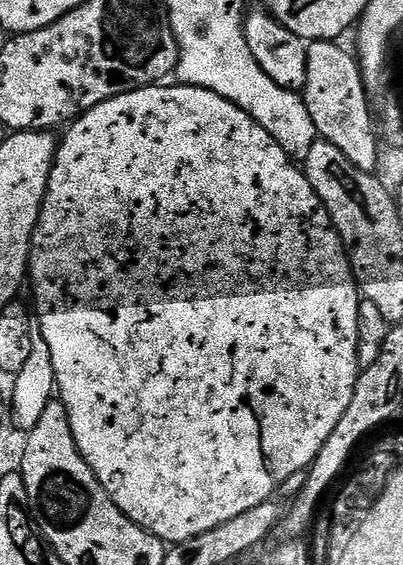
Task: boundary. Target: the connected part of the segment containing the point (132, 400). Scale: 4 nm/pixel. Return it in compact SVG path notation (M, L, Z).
M157 83L157 84L155 84L155 85L147 85L147 87L145 87L145 88L144 88L144 89L135 89L135 90L134 90L134 91L130 91L130 92L129 92L129 93L123 93L123 94L122 94L122 95L118 95L118 96L117 96L117 97L115 97L115 98L114 98L114 99L106 99L106 103L98 103L98 107L94 107L94 108L93 108L93 109L91 109L91 110L90 110L90 111L86 111L86 112L85 112L85 113L84 113L84 114L83 114L83 115L81 115L81 116L80 116L80 118L79 118L79 119L77 119L77 120L76 120L76 121L74 121L74 122L72 122L72 124L71 124L71 125L69 125L69 126L67 126L67 129L66 129L66 132L65 132L65 133L68 133L68 134L66 134L66 135L65 135L65 137L64 137L64 138L63 138L63 137L62 137L62 136L61 136L61 137L60 137L60 138L59 138L59 141L58 141L58 144L57 144L57 146L56 146L56 162L55 162L55 163L53 163L53 165L52 165L52 174L51 174L51 175L50 175L50 179L49 179L49 180L48 180L48 190L47 190L47 191L46 191L46 195L45 195L45 196L44 196L44 206L43 206L43 207L42 207L42 211L41 211L41 212L40 212L40 218L39 218L39 219L38 219L38 223L37 223L37 224L36 224L36 230L35 230L35 231L34 231L34 235L33 235L33 236L32 236L32 256L31 256L31 257L29 257L29 259L28 259L28 277L29 277L29 278L30 278L30 285L31 285L31 281L32 281L32 297L33 297L33 299L34 299L34 300L36 300L36 305L35 305L35 304L34 304L34 318L36 318L36 319L37 319L37 321L38 321L38 322L39 322L39 323L40 323L40 324L41 324L41 327L42 327L42 336L43 336L43 338L44 338L44 339L46 339L46 344L47 344L47 346L48 346L48 347L50 347L50 354L51 354L51 358L52 358L52 359L53 359L53 365L54 365L54 375L55 375L55 376L56 376L56 379L55 379L55 392L56 392L56 393L57 393L57 394L58 394L58 400L60 400L60 402L62 402L62 403L63 403L63 405L64 405L64 406L65 406L65 407L66 407L66 415L67 415L67 416L68 416L68 422L69 422L69 423L70 423L70 431L71 431L71 432L72 432L72 434L73 434L73 435L74 435L74 443L75 443L75 444L76 444L76 446L77 446L77 447L78 447L78 451L79 451L79 452L80 452L80 454L81 454L81 455L82 455L82 459L86 459L86 463L87 463L87 464L88 464L88 466L89 466L89 467L90 467L90 471L94 471L94 475L95 475L95 476L96 476L96 478L97 478L97 479L98 479L98 483L102 483L102 487L103 487L103 488L104 488L104 490L105 490L105 491L106 491L106 492L107 492L107 493L108 493L108 494L109 494L109 495L110 495L110 499L114 499L114 503L115 503L115 504L116 504L116 506L118 506L118 507L119 507L119 509L121 509L121 510L122 510L122 511L123 511L123 512L124 512L124 513L125 513L125 515L126 515L126 516L128 516L128 517L129 517L129 518L130 518L130 520L131 520L131 521L133 521L133 522L134 522L134 524L136 524L136 525L137 525L137 526L138 526L138 527L142 527L142 528L143 528L143 529L144 529L144 531L145 531L145 533L153 533L153 535L154 535L154 536L156 536L156 537L157 537L157 538L158 538L158 539L160 539L160 540L162 540L162 541L164 541L164 542L165 542L165 543L167 543L167 544L168 544L168 545L169 545L169 546L176 546L176 545L180 545L180 544L182 544L182 543L183 543L183 542L184 542L184 541L188 541L188 540L192 540L192 539L194 539L194 538L195 538L195 537L196 537L196 536L202 536L202 534L204 534L204 533L206 533L206 532L210 532L210 531L214 531L214 530L215 530L215 529L216 529L216 528L218 528L218 527L219 527L219 526L220 526L220 525L224 525L224 524L226 524L226 523L230 523L230 521L231 521L231 520L234 520L234 519L236 519L236 518L238 518L238 517L239 517L239 516L240 516L240 515L242 515L242 514L243 514L243 513L244 513L244 512L246 512L246 511L250 511L250 509L251 509L251 508L256 508L256 507L258 507L258 505L259 505L259 504L266 504L266 503L268 503L268 502L271 502L271 501L272 501L272 500L273 500L273 498L275 498L275 497L276 497L276 496L277 496L277 493L278 493L278 490L279 490L279 487L280 487L280 485L281 485L281 484L282 484L282 483L286 483L286 479L290 479L290 475L291 475L291 474L292 474L292 473L293 473L293 471L295 471L295 470L296 470L296 468L297 468L297 467L298 467L298 465L297 465L297 462L292 462L292 453L293 453L293 455L294 455L294 456L296 456L296 457L300 457L300 461L299 461L299 464L300 464L300 465L301 465L301 466L304 466L304 467L308 467L308 466L311 466L311 464L310 464L310 463L311 463L311 461L312 461L312 460L313 460L313 461L314 461L314 462L315 462L315 461L316 461L316 460L317 460L317 458L319 458L319 455L320 455L320 452L322 452L322 450L323 450L323 447L324 447L324 445L325 445L325 444L326 444L326 443L327 443L327 440L328 440L328 439L330 439L330 435L331 435L331 432L332 432L332 431L334 431L334 429L335 429L335 427L336 427L336 426L338 426L338 421L339 421L339 419L340 419L340 418L341 418L341 417L342 417L342 415L344 415L344 414L345 414L345 412L346 412L346 409L347 409L347 407L348 407L348 406L350 406L350 401L351 401L351 400L352 400L352 398L353 398L353 396L354 396L354 389L355 389L355 383L356 383L356 380L358 380L358 379L359 379L359 377L360 377L360 372L361 372L361 367L360 367L360 364L359 364L359 363L358 363L358 307L359 307L359 306L360 306L360 303L361 303L361 300L362 300L362 294L361 294L361 292L360 292L360 290L359 290L359 288L358 288L358 286L357 286L357 283L356 283L356 276L355 276L355 275L353 275L353 273L352 273L352 264L350 264L350 263L349 263L349 261L348 261L348 253L347 253L347 252L346 252L346 250L345 250L345 249L344 249L344 244L343 244L343 243L342 243L342 242L340 242L340 236L339 236L339 235L338 235L338 231L337 231L337 230L336 230L336 228L335 228L335 227L333 227L333 226L332 226L332 220L331 220L331 219L330 219L330 215L329 215L329 214L328 214L328 212L327 212L327 211L326 211L326 207L325 207L325 206L324 206L324 204L323 204L323 203L322 203L322 199L318 199L318 195L317 195L317 194L316 194L316 192L315 192L315 191L314 191L314 187L310 187L310 183L309 183L309 182L308 182L308 177L307 177L307 176L306 176L306 175L305 175L305 174L304 174L304 171L303 171L303 168L301 168L301 166L300 166L300 165L299 165L299 164L297 164L297 162L295 162L295 161L293 161L293 160L292 160L292 158L291 158L291 157L288 157L288 156L287 156L287 155L286 155L286 151L285 151L285 150L284 150L284 149L283 149L283 147L282 147L282 146L281 146L281 145L279 145L279 144L278 144L278 142L277 142L277 141L276 141L276 140L274 140L274 138L273 138L273 137L272 137L272 136L271 136L271 135L269 135L269 133L267 133L267 132L266 132L266 131L265 131L265 130L264 130L264 128L262 128L262 126L260 126L260 124L258 124L258 122L256 122L256 121L255 121L255 119L253 119L253 117L251 117L251 116L250 116L250 115L246 115L246 111L242 111L242 110L241 110L241 109L240 109L240 108L239 108L239 107L237 107L237 106L236 106L236 105L235 105L235 104L234 104L234 103L230 103L230 102L229 102L229 101L227 101L227 100L226 100L226 99L222 99L222 95L214 95L214 91L206 91L206 90L205 90L205 89L199 89L199 88L198 88L198 87L194 87L194 86L193 86L193 85L182 85L182 84L179 84L179 83Z

